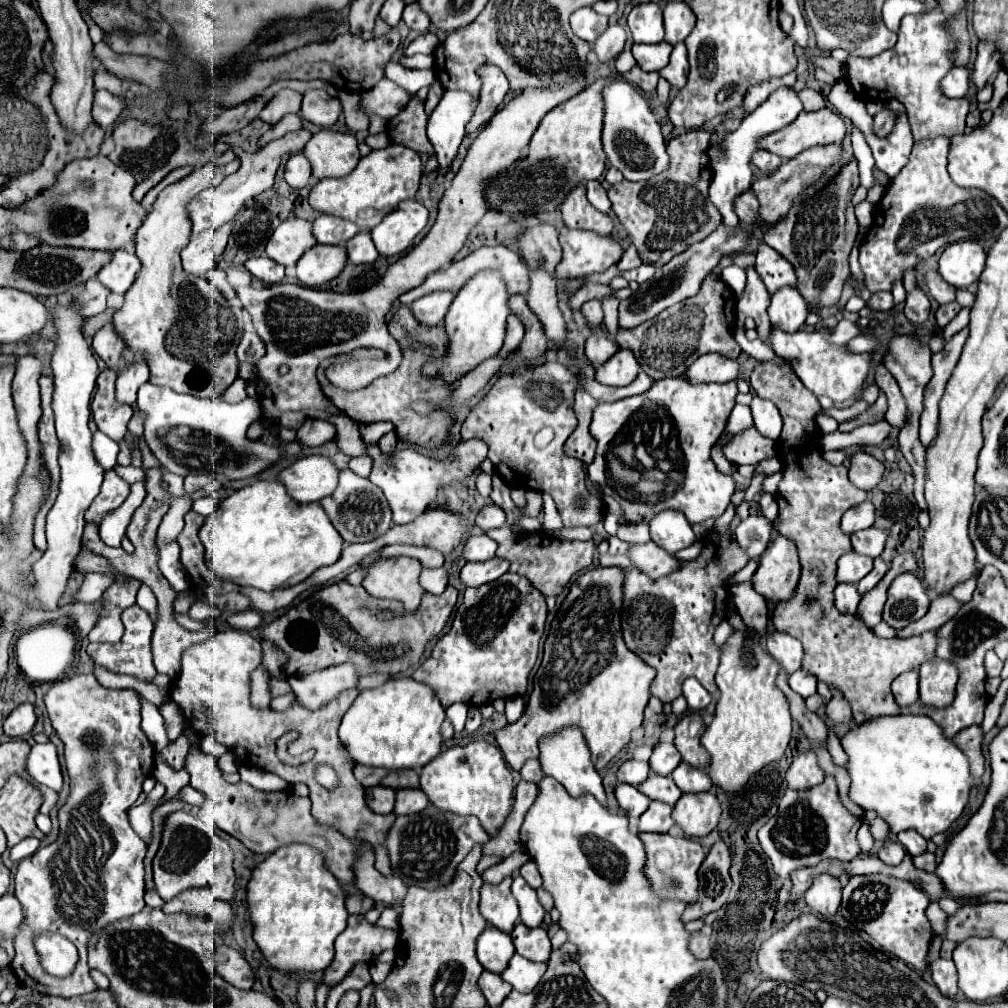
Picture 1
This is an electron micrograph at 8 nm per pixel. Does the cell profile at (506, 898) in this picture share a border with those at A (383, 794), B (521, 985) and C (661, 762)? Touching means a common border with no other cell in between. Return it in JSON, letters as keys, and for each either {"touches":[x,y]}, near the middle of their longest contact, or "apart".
{"A":"apart","B":"apart","C":"apart"}

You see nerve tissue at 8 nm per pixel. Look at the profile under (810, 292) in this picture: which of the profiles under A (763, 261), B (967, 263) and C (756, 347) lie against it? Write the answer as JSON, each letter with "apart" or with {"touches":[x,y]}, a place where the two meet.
{"A":{"touches":[785,259]},"B":"apart","C":"apart"}

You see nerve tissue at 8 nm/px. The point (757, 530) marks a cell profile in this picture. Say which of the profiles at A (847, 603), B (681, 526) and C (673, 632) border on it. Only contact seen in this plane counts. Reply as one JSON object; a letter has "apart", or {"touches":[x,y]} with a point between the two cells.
{"A":"apart","B":"apart","C":{"touches":[739,542]}}

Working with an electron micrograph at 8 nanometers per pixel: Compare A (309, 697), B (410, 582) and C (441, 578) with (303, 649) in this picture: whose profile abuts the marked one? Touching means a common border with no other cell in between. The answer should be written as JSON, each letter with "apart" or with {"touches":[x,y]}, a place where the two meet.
{"A":{"touches":[328,668]},"B":{"touches":[379,597]},"C":{"touches":[437,594]}}

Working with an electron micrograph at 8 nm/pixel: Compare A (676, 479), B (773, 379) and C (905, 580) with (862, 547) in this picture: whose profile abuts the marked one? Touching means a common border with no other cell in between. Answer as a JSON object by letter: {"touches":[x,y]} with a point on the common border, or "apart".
{"A":"apart","B":{"touches":[850,542]},"C":"apart"}

